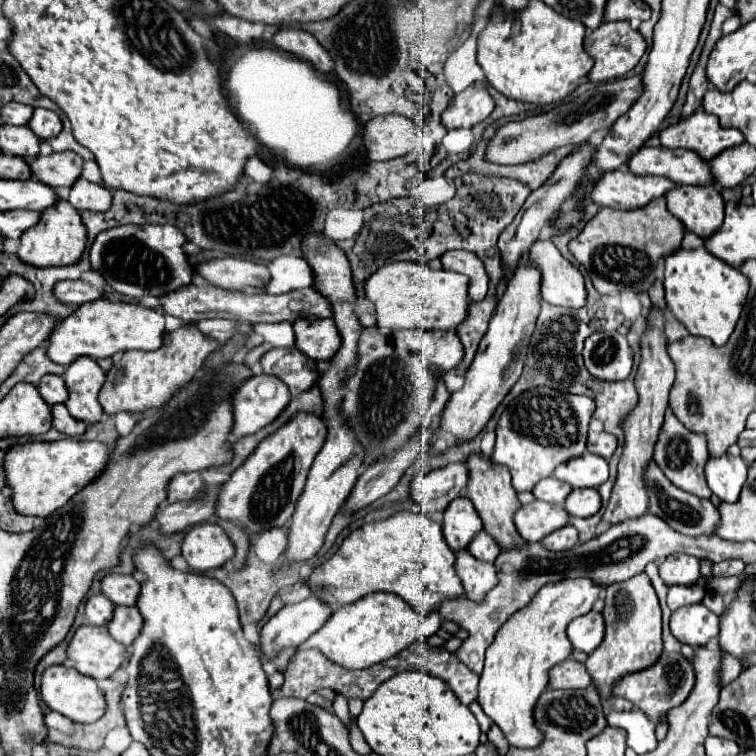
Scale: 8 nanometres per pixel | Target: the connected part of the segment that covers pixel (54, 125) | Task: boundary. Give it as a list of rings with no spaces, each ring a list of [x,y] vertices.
[[[34,109],[34,115],[30,117],[28,127],[40,137],[40,139],[50,139],[56,137],[62,131],[62,121],[54,111],[48,109]]]

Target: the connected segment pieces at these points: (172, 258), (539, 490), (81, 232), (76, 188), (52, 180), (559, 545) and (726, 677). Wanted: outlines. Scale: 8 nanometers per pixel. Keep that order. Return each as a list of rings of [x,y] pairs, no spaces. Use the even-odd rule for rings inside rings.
[[[122,225],[114,229],[102,231],[92,247],[90,247],[90,265],[94,271],[98,271],[106,285],[114,291],[118,291],[124,297],[142,297],[142,295],[152,295],[152,297],[162,297],[182,285],[188,285],[192,279],[192,267],[186,259],[186,253],[182,251],[182,243],[186,237],[182,231],[174,225]]]
[[[546,477],[542,481],[536,483],[534,487],[534,497],[540,501],[548,501],[548,503],[564,503],[564,499],[570,495],[572,487],[568,483],[558,481],[556,477]]]
[[[58,197],[58,207],[50,207],[50,211],[42,211],[42,219],[38,225],[30,227],[26,235],[22,235],[22,243],[18,249],[18,257],[36,267],[54,267],[54,265],[70,265],[76,263],[86,247],[86,227],[80,219],[80,213],[70,207],[66,199]]]
[[[78,179],[72,187],[70,187],[70,197],[68,201],[78,209],[90,209],[90,211],[106,211],[112,203],[112,195],[106,187],[98,185],[98,183],[90,183],[86,179]]]
[[[74,151],[38,155],[30,161],[32,177],[50,187],[70,187],[82,171],[82,157]]]
[[[566,525],[542,539],[542,545],[548,551],[566,551],[578,543],[578,531],[572,525]]]
[[[724,655],[722,657],[722,685],[734,681],[742,669],[744,667],[742,667],[742,663],[738,663],[738,659],[734,659],[732,655]]]

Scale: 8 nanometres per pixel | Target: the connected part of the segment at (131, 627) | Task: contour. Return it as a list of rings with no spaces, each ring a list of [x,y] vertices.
[[[116,607],[114,619],[108,623],[110,635],[124,645],[130,645],[142,629],[142,615],[138,607]]]

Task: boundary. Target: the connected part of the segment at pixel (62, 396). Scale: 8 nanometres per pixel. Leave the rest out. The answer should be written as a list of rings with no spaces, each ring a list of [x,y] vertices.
[[[44,375],[40,379],[38,391],[48,405],[64,403],[68,399],[68,391],[66,391],[66,383],[64,383],[62,375]]]

